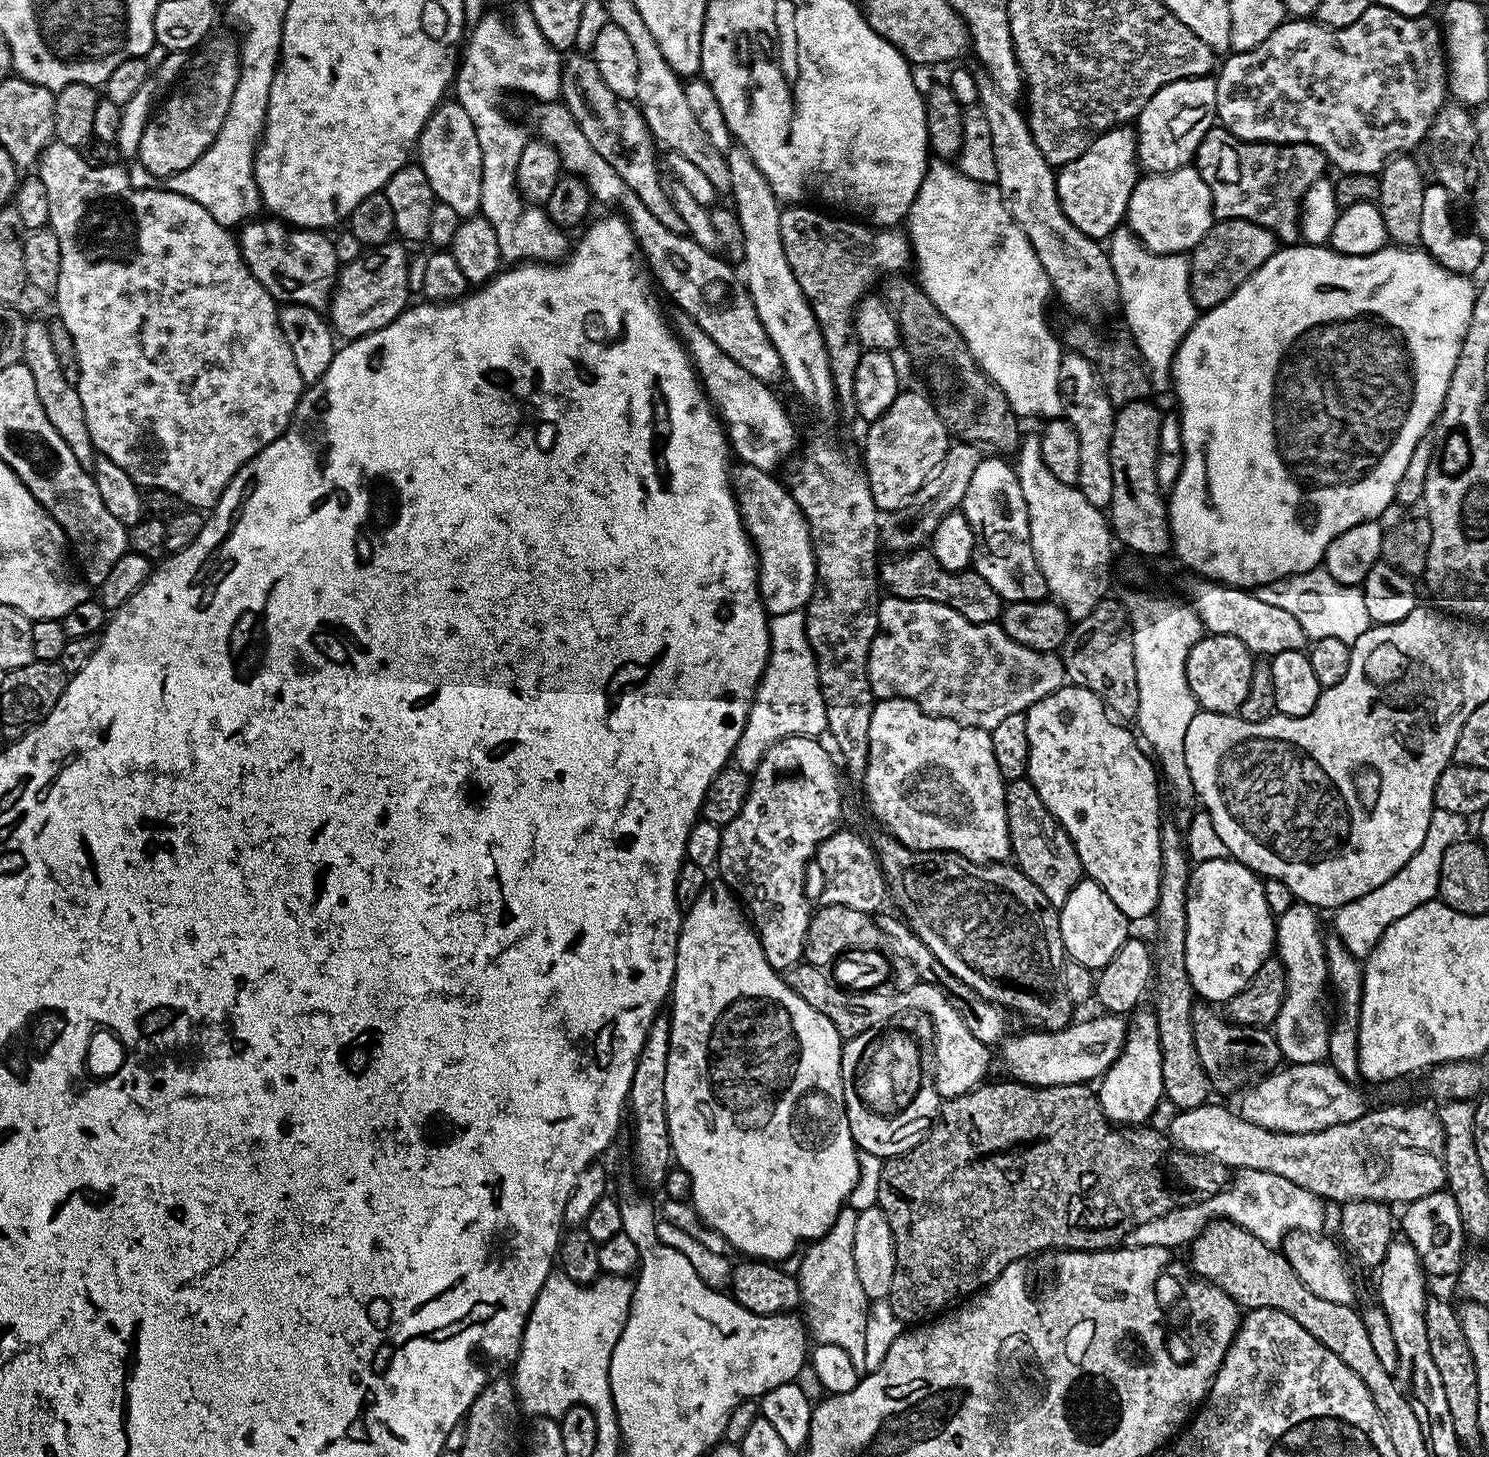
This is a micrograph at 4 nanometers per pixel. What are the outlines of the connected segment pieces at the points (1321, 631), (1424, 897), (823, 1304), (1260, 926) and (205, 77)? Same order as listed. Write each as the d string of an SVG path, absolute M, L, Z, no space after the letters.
M1317 566L1311 572L1297 572L1283 580L1273 580L1255 589L1255 596L1262 598L1270 606L1278 606L1292 614L1302 626L1304 633L1312 640L1322 638L1342 638L1352 645L1372 624L1370 614L1366 614L1366 598L1359 587L1340 584L1323 567Z
M1436 808L1430 818L1430 826L1426 826L1426 838L1422 846L1418 846L1416 853L1378 890L1370 890L1362 898L1354 898L1354 902L1346 902L1341 908L1335 909L1336 928L1334 935L1350 950L1350 954L1357 958L1367 957L1372 947L1382 938L1382 934L1398 918L1418 910L1426 902L1437 899L1440 890L1440 871L1442 870L1442 858L1446 850L1454 846L1458 841L1469 835L1469 821L1462 814L1453 814L1451 810Z
M851 1206L841 1208L832 1225L826 1230L826 1234L822 1234L819 1240L811 1241L803 1249L805 1252L804 1257L800 1260L798 1279L800 1295L806 1308L808 1304L809 1321L807 1320L807 1323L810 1325L811 1339L816 1344L829 1344L846 1350L850 1362L854 1362L854 1370L864 1374L869 1371L866 1366L866 1318L868 1317L870 1301L866 1290L862 1290L862 1282L858 1282L858 1270L854 1262L854 1226L857 1215L858 1212L855 1207L853 1209Z
M1201 860L1191 869L1188 878L1188 901L1186 902L1186 970L1193 993L1201 1001L1227 1002L1234 998L1254 978L1262 962L1274 952L1276 925L1272 911L1266 906L1266 894L1261 877L1238 861Z
M215 36L204 41L195 53L196 61L185 67L178 83L163 97L164 105L162 100L148 117L138 161L152 176L167 178L194 166L194 162L206 154L214 138L218 138L222 122L226 122L230 98L234 98L240 54L235 39L232 41L228 36Z

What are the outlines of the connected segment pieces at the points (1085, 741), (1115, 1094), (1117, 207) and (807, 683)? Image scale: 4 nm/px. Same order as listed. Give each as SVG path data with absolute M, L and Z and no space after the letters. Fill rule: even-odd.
M1075 686L1059 688L1054 694L1050 694L1038 702L1034 702L1029 706L1026 713L1026 738L1028 739L1028 770L1026 779L1034 786L1038 798L1042 800L1048 813L1063 826L1066 834L1074 842L1074 850L1078 852L1078 858L1084 867L1084 876L1087 877L1087 879L1093 880L1095 884L1100 884L1102 890L1106 890L1106 894L1110 894L1110 902L1114 902L1114 906L1118 906L1118 910L1122 910L1124 917L1130 922L1136 922L1136 920L1146 919L1147 916L1149 919L1149 917L1155 913L1158 894L1160 893L1160 829L1162 827L1162 819L1160 820L1161 781L1158 779L1157 765L1150 759L1149 753L1141 747L1137 737L1135 735L1132 737L1123 727L1127 728L1123 723L1113 719L1108 709L1105 708L1102 701L1098 698L1098 694L1094 694L1085 688L1078 688Z
M1151 1007L1143 1008L1131 1013L1126 1024L1124 1045L1098 1084L1101 1109L1116 1126L1143 1125L1151 1121L1152 1111L1159 1106L1160 1100L1162 1104L1165 1099L1158 1018Z
M1121 126L1103 132L1081 156L1056 172L1056 193L1068 221L1082 234L1100 242L1125 223L1137 179L1136 138L1131 127Z
M798 611L798 612L791 612L791 613L790 613L790 614L778 614L778 615L777 615L777 616L774 616L774 617L771 617L771 620L770 620L770 623L769 623L769 626L768 626L768 664L767 664L767 665L766 665L766 667L765 667L765 668L764 668L764 677L762 677L762 678L761 678L761 680L760 680L760 685L759 685L759 686L758 686L758 687L756 687L756 697L755 697L755 698L753 698L753 700L752 700L752 708L751 708L751 710L749 710L749 711L748 711L748 717L747 717L747 718L746 718L746 726L745 726L745 727L744 727L744 729L743 729L743 730L742 730L742 738L738 738L738 742L737 742L737 743L736 743L736 751L735 751L735 753L734 753L734 764L735 764L735 767L738 767L738 768L741 768L741 769L742 769L742 771L743 771L743 772L746 772L746 773L751 773L751 772L752 772L752 771L753 771L753 770L755 770L755 768L756 768L756 767L758 767L758 765L760 765L760 759L762 759L762 758L763 758L763 757L764 757L764 755L765 755L765 754L766 754L766 750L770 750L770 746L774 746L774 742L778 742L778 741L779 741L779 740L781 740L781 739L782 739L782 738L790 738L790 737L791 737L791 736L810 736L810 737L813 737L813 738L820 738L820 737L823 737L823 736L824 736L824 735L825 735L825 732L826 732L826 729L827 729L827 726L828 726L828 723L827 723L827 722L826 722L826 706L825 706L825 705L824 705L824 699L823 699L823 698L822 698L822 694L821 694L821 693L820 693L820 683L819 683L819 682L818 682L818 670L817 670L817 669L816 669L816 659L815 659L815 658L814 658L814 654L813 654L813 653L812 653L812 647L811 647L811 646L810 646L810 642L809 642L809 641L808 641L808 635L807 635L807 634L806 634L806 626L805 626L805 625L804 625L804 612L803 612L803 611ZM795 648L797 648L797 650L798 650L798 651L800 651L800 657L798 657L798 658L797 658L797 660L792 660L792 656L791 656L791 654L790 654L790 653L788 653L788 652L792 652L792 651L794 651L794 650L795 650Z

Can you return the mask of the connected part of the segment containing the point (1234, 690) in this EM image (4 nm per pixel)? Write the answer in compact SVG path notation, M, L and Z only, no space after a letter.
M1201 635L1186 658L1186 678L1197 705L1206 712L1239 713L1250 690L1254 654L1238 638Z

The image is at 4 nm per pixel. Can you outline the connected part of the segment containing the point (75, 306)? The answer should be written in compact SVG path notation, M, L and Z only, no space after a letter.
M49 142L44 147L44 151L40 154L38 161L38 175L42 178L42 182L46 186L46 194L50 198L50 218L48 219L51 230L54 234L58 234L58 247L62 250L62 270L58 274L58 286L54 293L56 299L56 308L58 318L66 326L66 330L70 330L70 334L74 338L74 346L76 347L76 361L80 367L80 376L74 381L78 394L82 398L82 410L86 418L86 426L90 430L90 438L92 444L96 448L99 455L110 458L110 462L114 462L118 466L122 466L122 470L126 470L126 474L130 474L130 478L135 484L140 485L141 489L161 488L167 492L172 492L175 496L182 498L185 505L191 506L196 510L211 510L216 507L216 503L220 500L224 488L238 474L238 470L242 470L242 466L250 463L262 449L270 446L280 438L284 432L287 432L291 423L292 416L296 413L296 408L300 404L300 397L306 391L304 379L298 374L298 366L294 364L294 354L290 354L290 346L286 342L286 338L280 329L280 314L278 311L277 301L272 299L272 295L264 289L264 287L254 278L254 274L250 274L250 270L246 266L246 262L240 253L240 246L235 235L232 236L225 225L220 224L211 216L202 206L198 206L198 202L194 202L190 198L186 198L177 192L169 192L156 188L135 188L128 181L128 176L120 168L114 168L111 163L95 168L89 163L84 162L77 149L66 146L59 142Z

